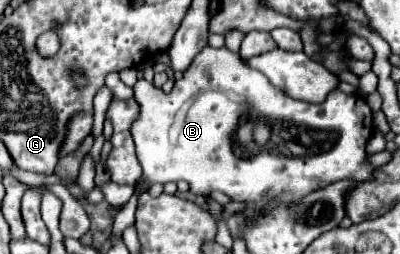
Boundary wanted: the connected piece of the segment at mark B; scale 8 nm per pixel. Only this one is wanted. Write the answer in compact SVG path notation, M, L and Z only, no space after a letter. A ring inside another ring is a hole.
M205 46L185 70L183 78L175 80L169 94L143 78L137 80L133 90L139 102L139 118L131 124L131 134L143 168L137 186L185 180L193 194L209 196L213 190L219 190L231 200L247 202L247 214L251 214L275 202L297 202L311 190L325 188L343 178L371 180L373 166L367 164L365 152L371 108L365 98L333 90L323 104L293 100L283 90L273 88L261 72L247 66L239 54L225 46ZM241 114L333 132L333 146L305 158L287 158L269 152L251 158L235 156L231 150L231 136L237 130Z

